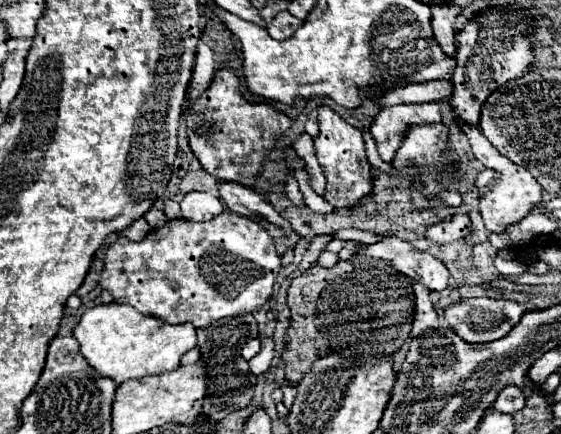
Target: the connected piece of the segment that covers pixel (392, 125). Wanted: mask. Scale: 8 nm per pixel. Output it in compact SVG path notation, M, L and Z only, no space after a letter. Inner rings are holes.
M441 102L429 104L401 104L391 106L379 112L379 116L369 126L369 132L375 140L377 152L383 160L393 160L393 154L401 140L401 130L409 122L441 122Z

